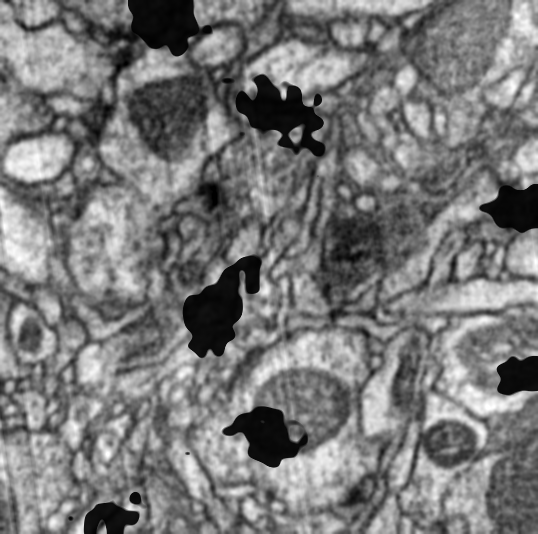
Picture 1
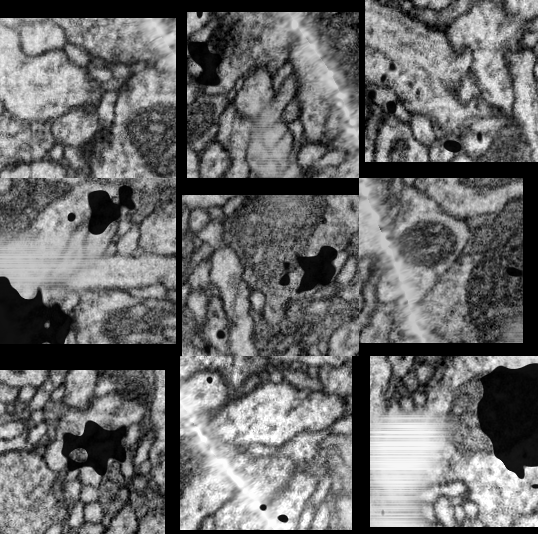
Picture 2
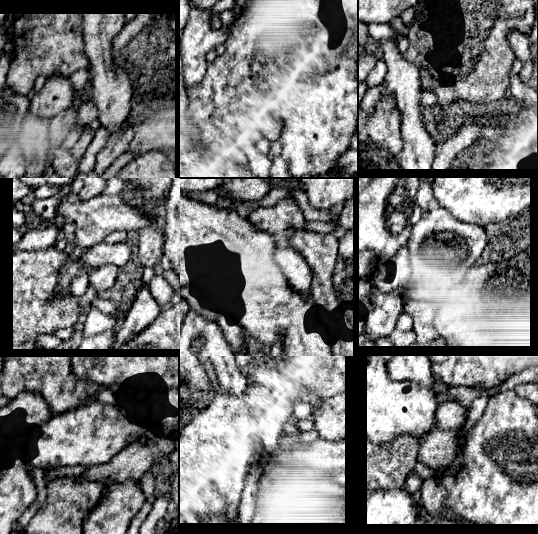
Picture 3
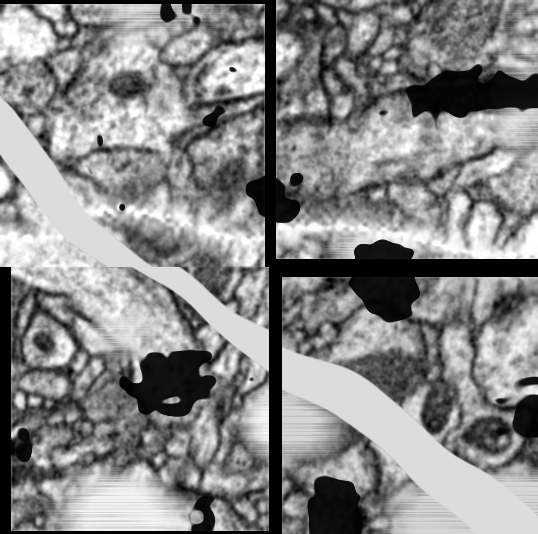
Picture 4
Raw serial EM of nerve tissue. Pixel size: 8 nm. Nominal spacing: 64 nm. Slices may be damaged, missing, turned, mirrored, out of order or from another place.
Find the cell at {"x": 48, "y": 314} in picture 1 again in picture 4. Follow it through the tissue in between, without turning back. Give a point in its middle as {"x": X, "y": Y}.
{"x": 90, "y": 337}

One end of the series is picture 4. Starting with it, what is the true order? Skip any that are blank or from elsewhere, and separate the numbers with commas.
4, 3, 2, 1

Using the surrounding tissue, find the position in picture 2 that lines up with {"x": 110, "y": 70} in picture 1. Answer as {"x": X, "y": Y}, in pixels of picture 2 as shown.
{"x": 110, "y": 96}

